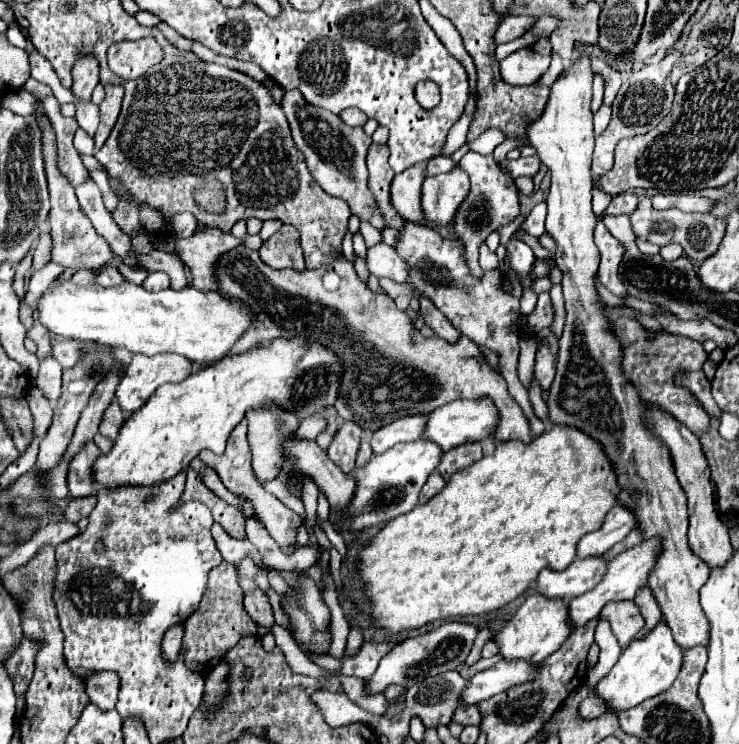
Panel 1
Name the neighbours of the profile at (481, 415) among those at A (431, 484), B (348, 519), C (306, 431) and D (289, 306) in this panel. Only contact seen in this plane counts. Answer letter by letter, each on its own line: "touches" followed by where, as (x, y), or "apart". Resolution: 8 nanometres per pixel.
A: apart
B: touches (434, 442)
C: apart
D: touches (474, 399)

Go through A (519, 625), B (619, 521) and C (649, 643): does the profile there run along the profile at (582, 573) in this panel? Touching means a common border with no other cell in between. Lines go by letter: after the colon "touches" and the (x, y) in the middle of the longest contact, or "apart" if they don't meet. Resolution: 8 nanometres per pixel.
A: touches (548, 597)
B: touches (589, 556)
C: apart

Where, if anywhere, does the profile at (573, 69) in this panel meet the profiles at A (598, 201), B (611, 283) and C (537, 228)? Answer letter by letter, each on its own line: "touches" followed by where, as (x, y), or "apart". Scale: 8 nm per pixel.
A: touches (591, 202)
B: touches (597, 247)
C: touches (546, 216)

